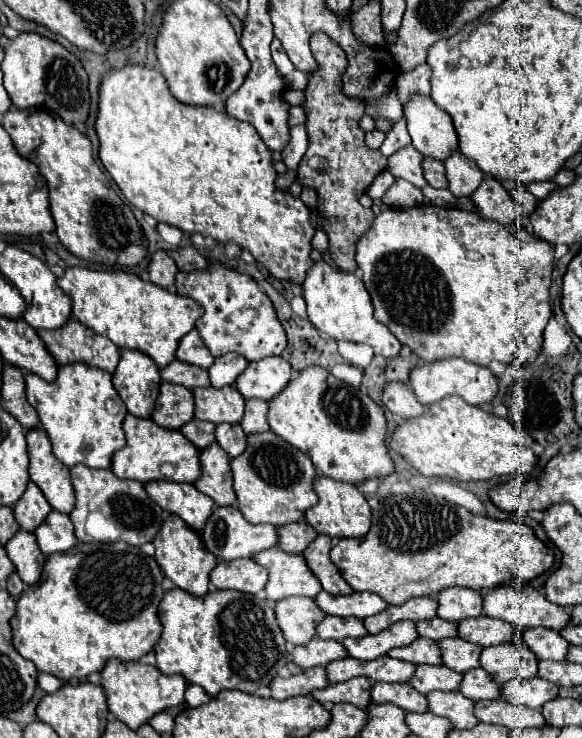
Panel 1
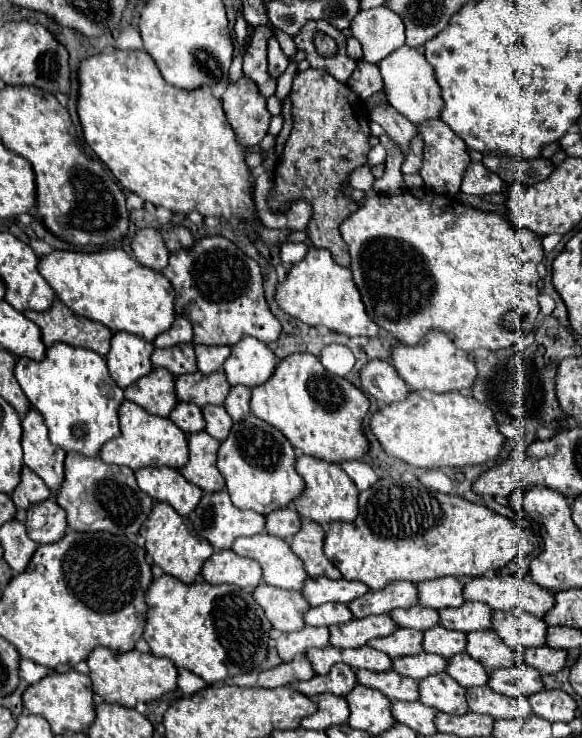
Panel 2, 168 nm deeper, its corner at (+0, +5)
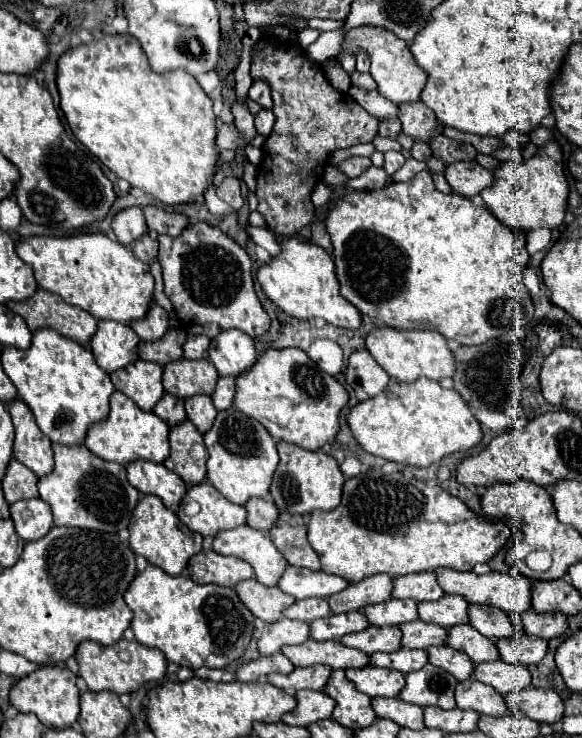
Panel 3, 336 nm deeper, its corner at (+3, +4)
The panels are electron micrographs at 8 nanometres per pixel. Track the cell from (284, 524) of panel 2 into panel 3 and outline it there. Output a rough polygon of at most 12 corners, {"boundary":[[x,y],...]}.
{"boundary":[[253,497],[243,507],[247,525],[267,531],[279,515],[271,497]]}

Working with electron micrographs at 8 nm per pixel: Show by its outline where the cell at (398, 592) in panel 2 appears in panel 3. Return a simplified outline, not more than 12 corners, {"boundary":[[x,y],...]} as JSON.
{"boundary":[[377,573],[329,595],[333,613],[391,599],[391,577]]}

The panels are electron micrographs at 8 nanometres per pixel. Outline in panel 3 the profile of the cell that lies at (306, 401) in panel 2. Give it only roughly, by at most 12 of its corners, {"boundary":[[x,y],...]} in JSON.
{"boundary":[[267,349],[233,405],[275,441],[335,441],[349,395],[305,351]]}

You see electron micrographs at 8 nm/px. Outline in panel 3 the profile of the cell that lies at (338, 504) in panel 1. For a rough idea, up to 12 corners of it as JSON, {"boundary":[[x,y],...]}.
{"boundary":[[277,443],[271,497],[307,515],[339,503],[345,477],[331,455]]}

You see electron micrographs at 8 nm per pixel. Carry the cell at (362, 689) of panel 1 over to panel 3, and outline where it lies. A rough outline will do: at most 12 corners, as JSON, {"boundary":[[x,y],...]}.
{"boundary":[[323,665],[295,667],[289,675],[271,673],[267,681],[283,691],[323,689],[331,675]]}

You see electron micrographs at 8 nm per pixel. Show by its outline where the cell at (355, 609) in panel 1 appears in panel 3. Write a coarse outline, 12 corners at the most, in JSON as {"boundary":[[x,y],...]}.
{"boundary":[[287,567],[277,587],[295,599],[325,597],[349,583],[323,571]]}

